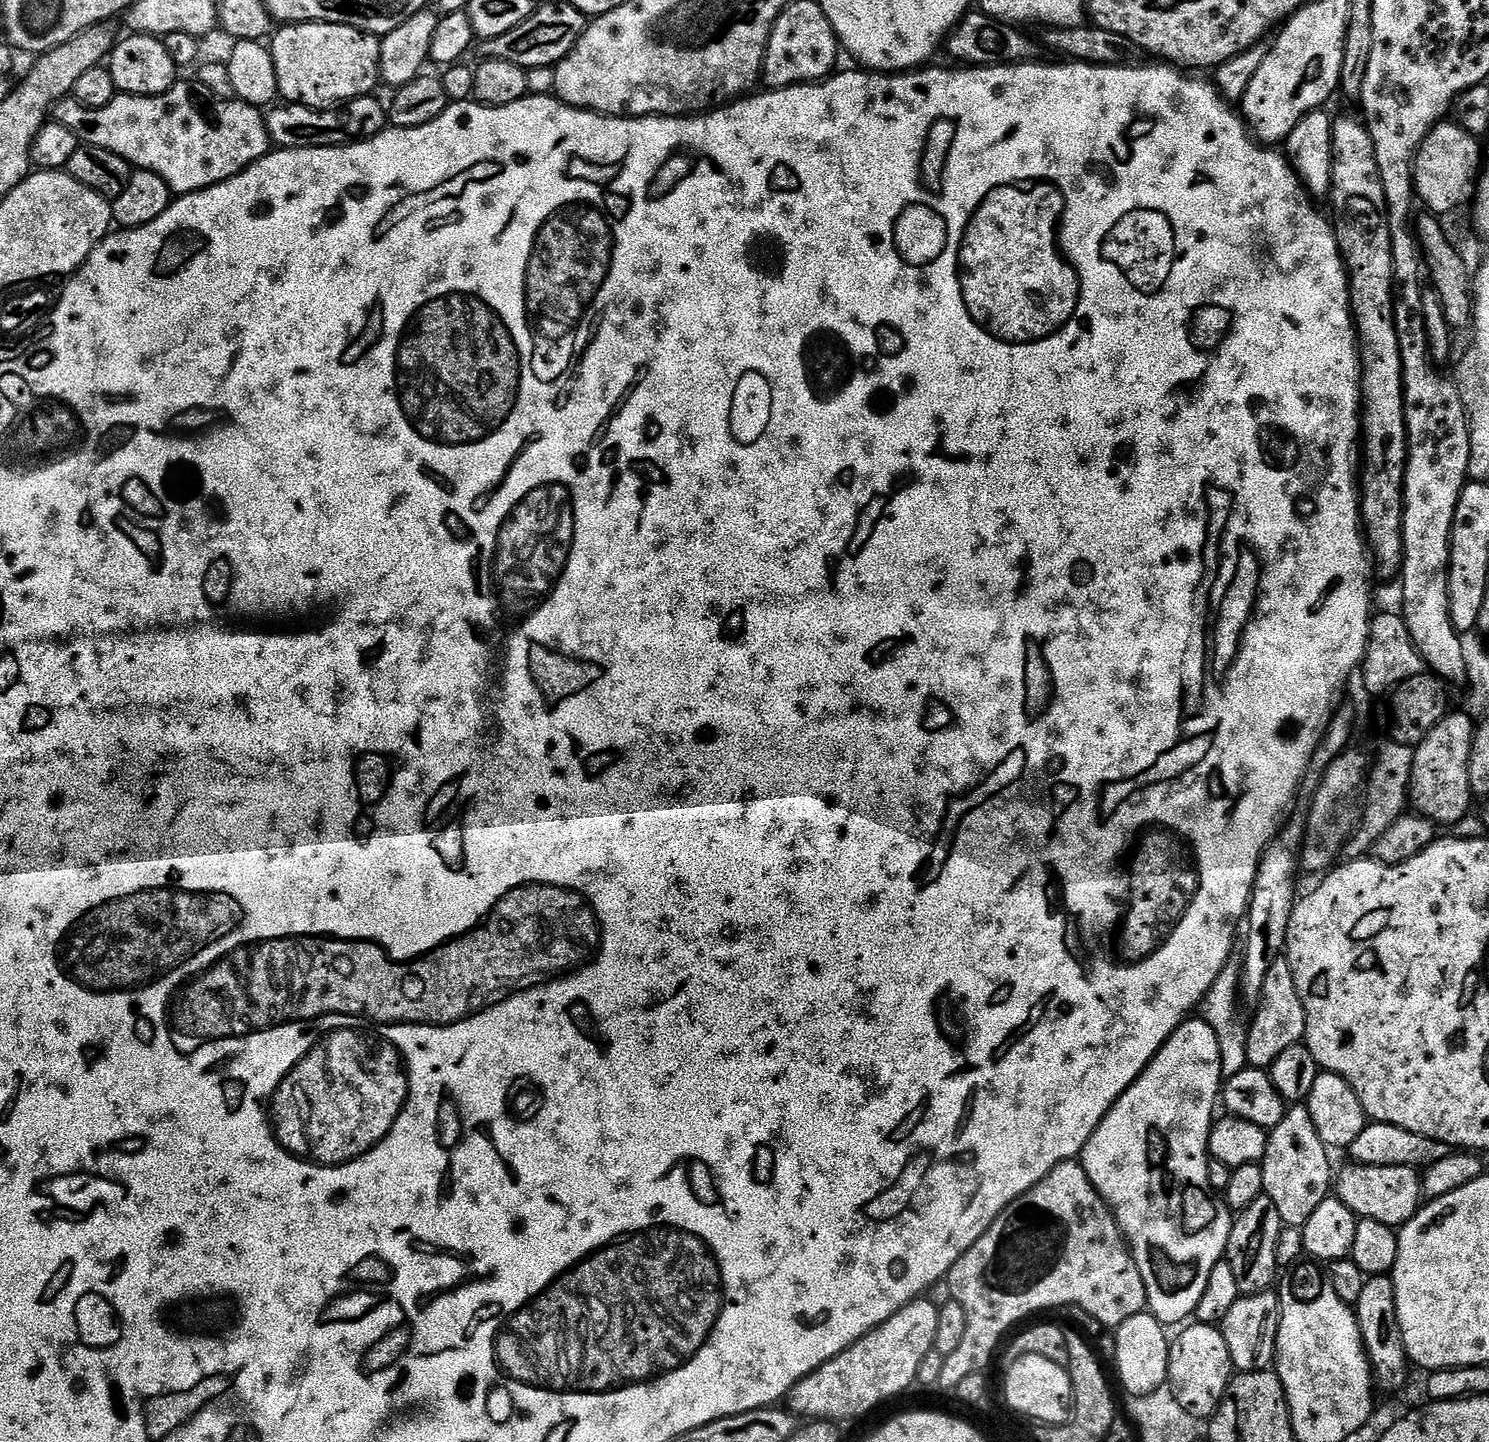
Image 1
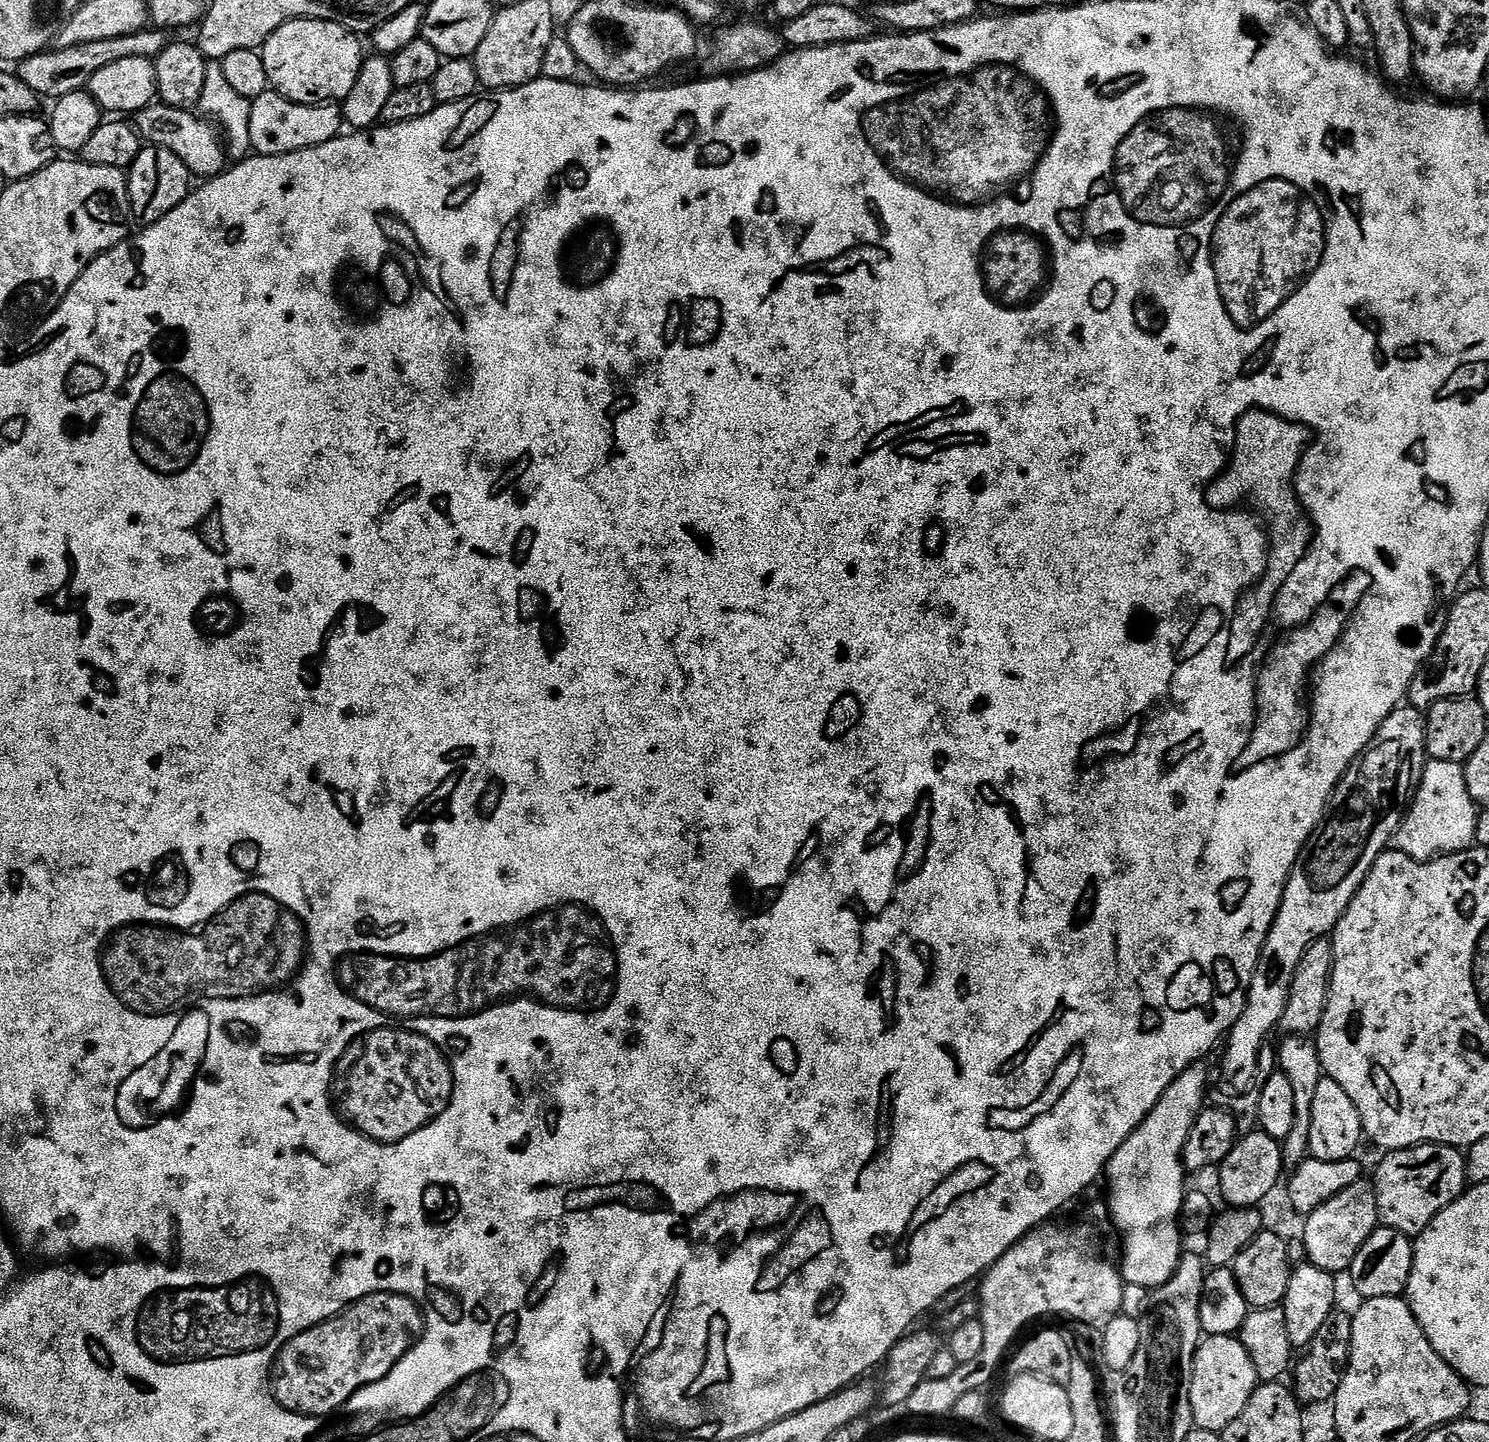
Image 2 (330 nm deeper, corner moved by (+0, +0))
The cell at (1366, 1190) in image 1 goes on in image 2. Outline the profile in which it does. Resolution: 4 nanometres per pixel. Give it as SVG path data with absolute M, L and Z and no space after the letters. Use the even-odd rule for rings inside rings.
M1417 1144L1414 1148L1389 1151L1385 1156L1388 1157L1377 1166L1376 1176L1374 1175L1379 1223L1383 1227L1398 1230L1409 1238L1420 1236L1443 1208L1453 1204L1466 1191L1466 1156L1459 1148L1452 1148L1448 1144Z

